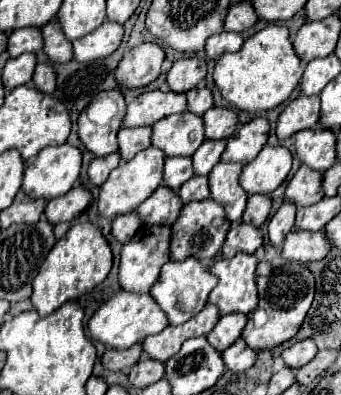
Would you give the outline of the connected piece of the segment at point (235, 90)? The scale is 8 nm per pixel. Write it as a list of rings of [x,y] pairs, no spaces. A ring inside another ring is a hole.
[[[268,25],[244,41],[236,53],[224,53],[214,69],[214,81],[222,97],[244,111],[268,111],[284,103],[302,79],[304,69],[294,51],[290,31],[284,25]]]

